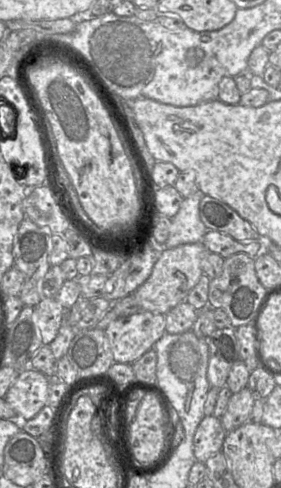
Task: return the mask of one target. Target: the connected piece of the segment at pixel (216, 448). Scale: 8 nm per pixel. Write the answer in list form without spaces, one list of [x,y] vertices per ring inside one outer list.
[[[205,416],[199,423],[193,438],[193,451],[197,461],[206,462],[211,456],[222,451],[227,431],[220,418]]]

